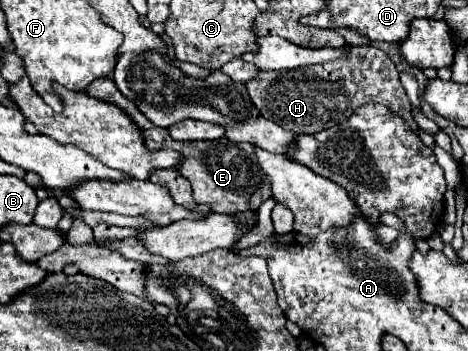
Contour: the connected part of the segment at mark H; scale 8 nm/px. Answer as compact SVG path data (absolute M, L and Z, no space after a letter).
M373 45L349 47L349 53L327 63L297 67L289 71L259 71L257 77L245 83L253 105L265 119L277 121L283 129L297 135L313 135L329 127L345 123L365 103L385 103L395 115L399 115L411 131L417 135L419 127L411 115L411 105L405 95L405 87L399 81L395 63Z

